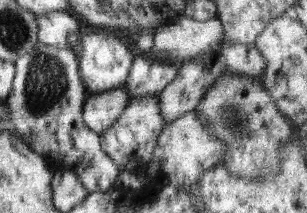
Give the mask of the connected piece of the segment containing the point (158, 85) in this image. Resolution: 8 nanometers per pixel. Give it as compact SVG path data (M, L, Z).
M142 53L134 57L125 87L133 98L158 95L173 81L177 72L174 65L150 59Z

